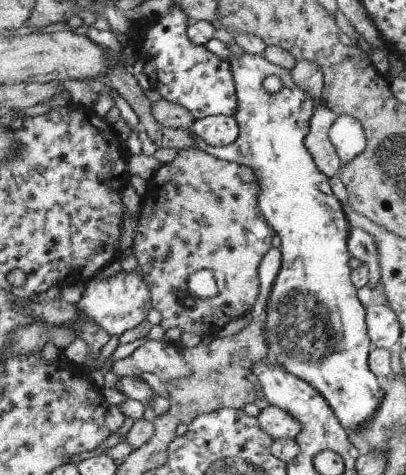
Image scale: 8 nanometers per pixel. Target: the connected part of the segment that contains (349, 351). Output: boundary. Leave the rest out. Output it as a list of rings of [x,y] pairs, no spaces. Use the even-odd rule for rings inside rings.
[[[244,53],[240,58],[232,57],[228,64],[237,101],[234,115],[237,138],[230,145],[220,148],[206,145],[194,134],[192,138],[197,149],[205,154],[252,170],[259,187],[258,209],[270,229],[280,239],[278,250],[281,253],[281,264],[265,307],[265,360],[268,364],[281,365],[294,377],[310,384],[326,400],[342,429],[347,434],[356,433],[374,417],[384,391],[381,389],[380,380],[367,366],[372,345],[366,333],[365,308],[357,300],[357,291],[349,280],[351,270],[347,263],[351,255],[346,242],[350,226],[343,214],[341,203],[330,190],[329,179],[316,169],[303,144],[315,103],[306,91],[291,80],[288,70],[267,62],[262,54]],[[271,74],[278,76],[282,82],[282,88],[273,94],[266,93],[261,86],[262,80]]]

